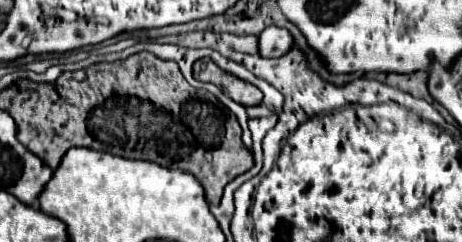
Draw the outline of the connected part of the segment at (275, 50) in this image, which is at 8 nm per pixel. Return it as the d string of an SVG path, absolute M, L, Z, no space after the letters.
M270 26L258 36L258 50L264 58L278 58L292 48L292 36L286 28Z

